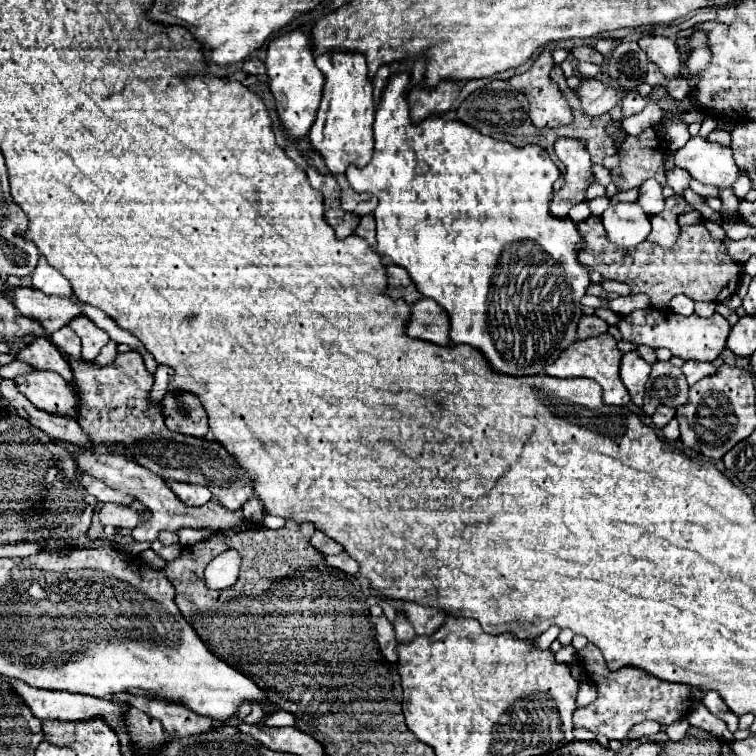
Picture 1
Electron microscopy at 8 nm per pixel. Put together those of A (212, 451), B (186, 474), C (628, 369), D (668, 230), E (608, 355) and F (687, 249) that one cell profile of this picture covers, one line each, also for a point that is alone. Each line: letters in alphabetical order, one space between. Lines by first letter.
A B
C
D
E
F

